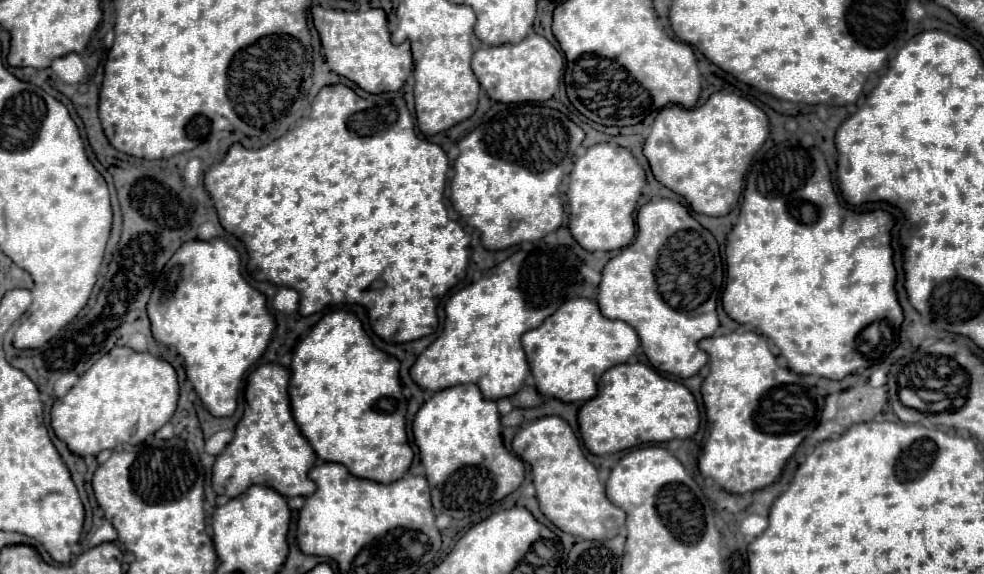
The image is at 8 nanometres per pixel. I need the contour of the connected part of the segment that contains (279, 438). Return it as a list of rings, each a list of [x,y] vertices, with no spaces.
[[[277,363],[261,365],[249,375],[245,389],[245,413],[235,429],[233,441],[213,465],[213,491],[217,495],[237,497],[251,485],[271,487],[283,497],[309,497],[317,489],[307,475],[315,465],[317,455],[293,419],[287,393],[289,377],[289,369]]]

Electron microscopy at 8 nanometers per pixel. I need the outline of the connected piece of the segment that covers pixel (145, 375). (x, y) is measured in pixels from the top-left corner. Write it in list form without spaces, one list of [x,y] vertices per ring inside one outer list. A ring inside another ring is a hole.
[[[115,347],[95,365],[91,365],[79,379],[79,383],[61,399],[53,403],[51,427],[55,435],[69,445],[69,449],[81,457],[97,455],[105,449],[115,449],[117,443],[137,445],[159,427],[163,427],[175,413],[179,399],[177,371],[169,361],[163,361],[151,353],[139,353],[131,347]]]

